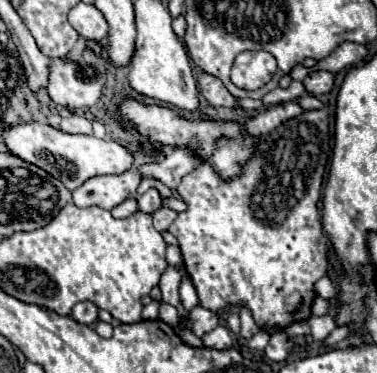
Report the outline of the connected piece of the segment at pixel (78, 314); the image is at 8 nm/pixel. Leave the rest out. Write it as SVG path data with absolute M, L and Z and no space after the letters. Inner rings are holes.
M90 301L76 303L72 309L72 319L76 319L78 323L84 323L84 325L94 325L98 321L98 307Z

